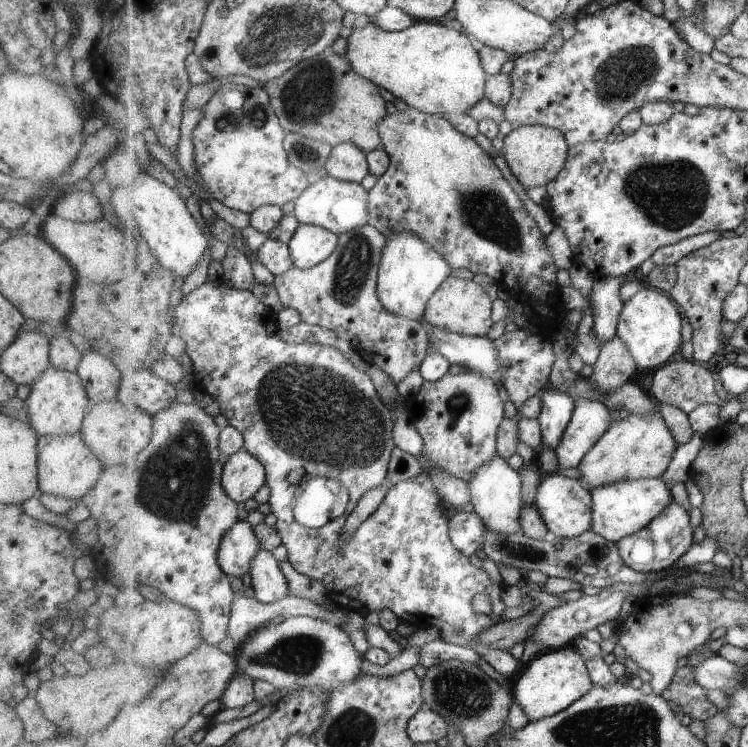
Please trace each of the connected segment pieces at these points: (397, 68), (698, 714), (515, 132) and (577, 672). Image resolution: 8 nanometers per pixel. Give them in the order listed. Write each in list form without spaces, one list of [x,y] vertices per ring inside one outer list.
[[[417,20],[402,31],[386,31],[370,22],[349,36],[344,54],[355,72],[382,86],[409,107],[441,114],[465,114],[486,96],[489,80],[479,52],[479,44],[443,24]]]
[[[691,666],[679,667],[662,695],[672,704],[677,714],[688,714],[693,720],[706,721],[720,711],[709,700],[708,689],[696,681]]]
[[[525,125],[516,129],[512,129],[505,137],[502,144],[502,152],[507,159],[511,170],[511,179],[523,184],[525,189],[535,187],[546,187],[557,175],[564,170],[570,146],[565,135],[557,129],[546,127],[543,125]]]
[[[572,643],[558,649],[544,650],[537,655],[511,691],[514,700],[525,709],[530,720],[538,721],[569,708],[591,691],[593,685],[587,661]]]

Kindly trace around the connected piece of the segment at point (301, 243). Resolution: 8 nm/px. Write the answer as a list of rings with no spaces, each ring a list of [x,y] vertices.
[[[301,223],[289,243],[295,267],[310,269],[336,251],[340,235],[317,225]]]

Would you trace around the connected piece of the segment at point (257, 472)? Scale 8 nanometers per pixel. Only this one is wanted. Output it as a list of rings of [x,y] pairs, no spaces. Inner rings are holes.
[[[241,450],[224,464],[222,483],[225,492],[237,502],[247,502],[266,484],[265,465],[250,452]]]

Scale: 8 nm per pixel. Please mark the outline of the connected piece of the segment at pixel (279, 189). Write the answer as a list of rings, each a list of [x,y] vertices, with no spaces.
[[[224,81],[206,104],[203,119],[193,131],[195,166],[205,181],[207,192],[225,206],[251,214],[263,205],[283,206],[285,202],[295,201],[310,185],[305,171],[289,160],[284,147],[289,132],[275,112],[276,108],[263,85],[249,88]]]

